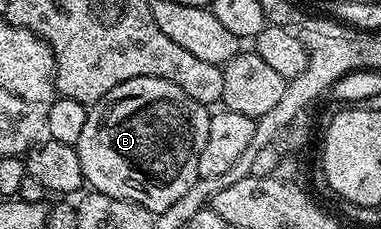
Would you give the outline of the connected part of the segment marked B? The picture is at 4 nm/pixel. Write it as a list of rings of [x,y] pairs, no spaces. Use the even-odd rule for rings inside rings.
[[[134,77],[110,89],[106,97],[91,104],[86,125],[82,128],[82,137],[78,137],[74,144],[85,184],[92,191],[106,197],[134,201],[153,213],[170,208],[198,180],[194,143],[192,147],[192,127],[188,124],[188,107],[190,108],[190,103],[182,89],[158,77]]]

